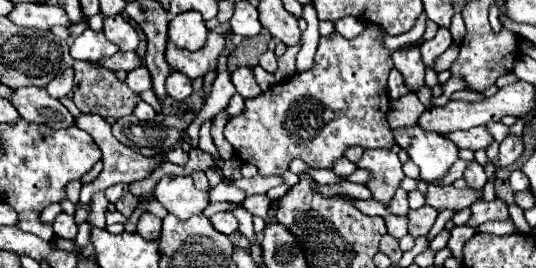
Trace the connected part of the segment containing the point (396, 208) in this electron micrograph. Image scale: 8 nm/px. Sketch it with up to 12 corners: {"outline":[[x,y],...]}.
{"outline":[[396,192],[388,206],[392,214],[404,216],[408,212],[408,192]]}

